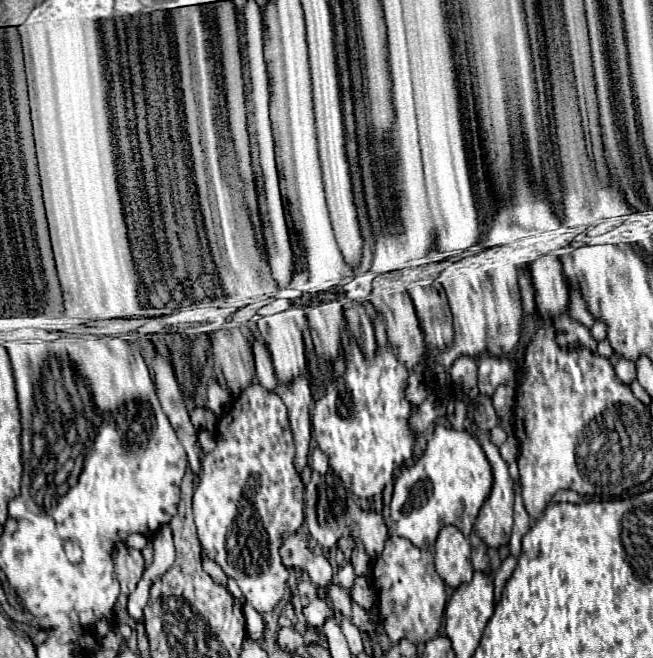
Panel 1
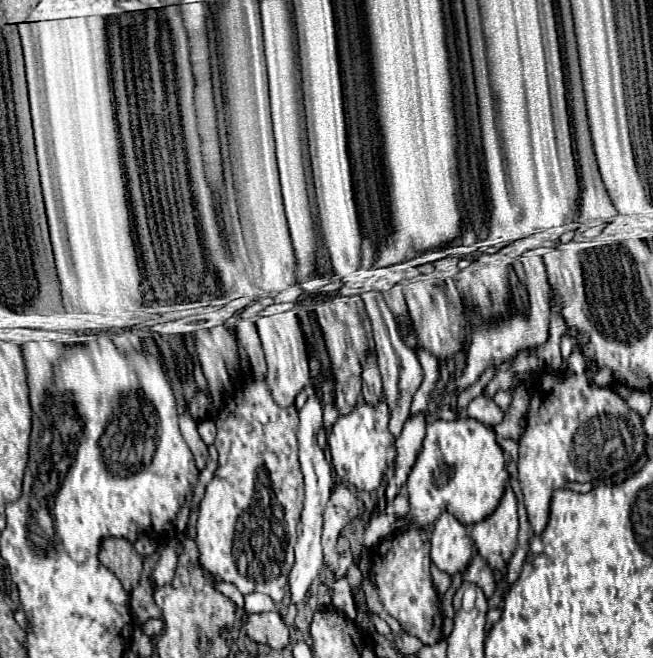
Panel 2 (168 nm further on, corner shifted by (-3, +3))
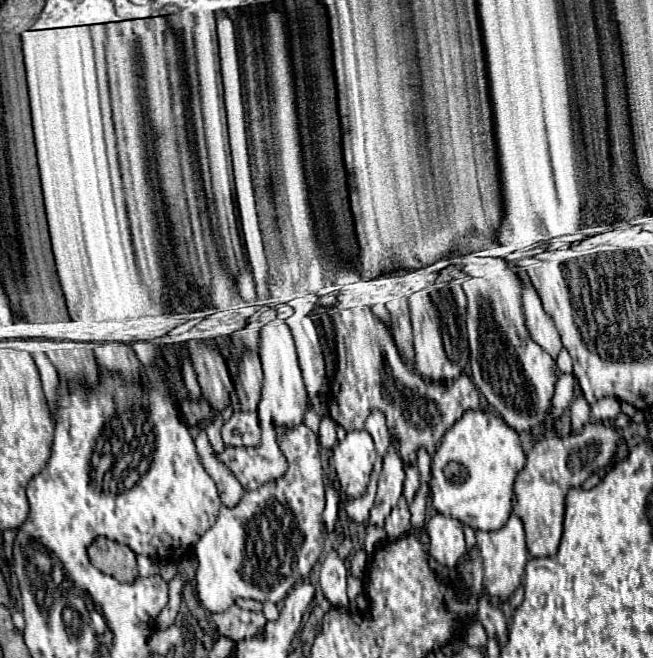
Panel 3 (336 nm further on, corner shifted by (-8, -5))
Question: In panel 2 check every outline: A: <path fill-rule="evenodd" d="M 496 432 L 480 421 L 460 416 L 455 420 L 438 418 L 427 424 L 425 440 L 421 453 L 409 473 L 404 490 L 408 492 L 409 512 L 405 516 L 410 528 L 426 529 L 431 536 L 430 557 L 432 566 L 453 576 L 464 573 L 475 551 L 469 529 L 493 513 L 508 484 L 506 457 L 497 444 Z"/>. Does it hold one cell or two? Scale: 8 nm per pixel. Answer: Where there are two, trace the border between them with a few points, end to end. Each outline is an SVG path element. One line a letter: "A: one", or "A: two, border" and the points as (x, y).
A: two, border (467, 528), (450, 512), (446, 511), (433, 523), (429, 530)

